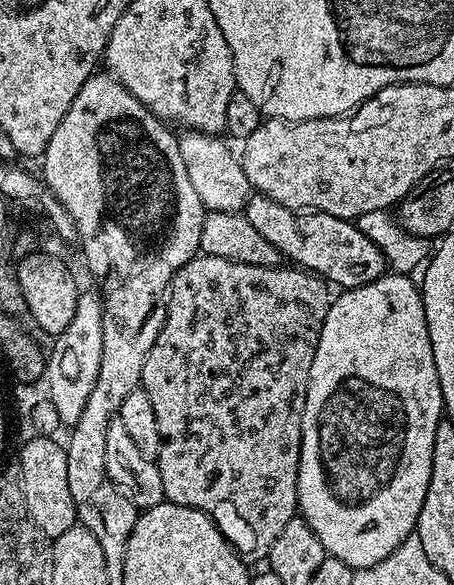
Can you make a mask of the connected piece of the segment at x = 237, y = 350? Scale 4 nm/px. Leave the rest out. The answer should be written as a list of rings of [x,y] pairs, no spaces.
[[[199,254],[195,256],[194,259],[189,260],[183,268],[178,270],[174,276],[174,281],[170,283],[168,299],[165,301],[166,321],[160,330],[160,334],[156,338],[156,342],[152,342],[152,350],[148,350],[148,358],[144,358],[144,370],[142,371],[142,382],[140,385],[148,394],[148,398],[152,401],[152,411],[156,413],[156,422],[160,426],[162,445],[158,451],[156,463],[160,470],[160,482],[164,482],[166,500],[171,504],[195,508],[204,513],[204,515],[209,516],[212,523],[221,530],[222,537],[230,543],[231,548],[247,561],[258,560],[261,556],[262,559],[269,557],[270,551],[272,550],[272,542],[276,542],[276,538],[280,538],[280,533],[284,531],[284,526],[288,526],[288,522],[292,522],[292,518],[298,512],[298,467],[300,466],[300,446],[302,445],[302,415],[304,414],[304,402],[308,394],[312,358],[316,358],[316,346],[320,342],[320,330],[324,326],[324,318],[328,318],[328,310],[332,303],[331,285],[323,280],[322,277],[315,276],[314,273],[307,272],[297,266],[288,266],[290,268],[282,267],[283,266],[275,266],[269,268],[268,266],[252,266],[244,262],[232,262],[228,258],[216,258],[215,256],[207,256],[205,254]]]

